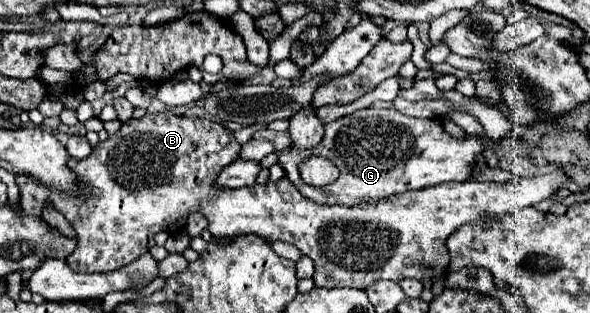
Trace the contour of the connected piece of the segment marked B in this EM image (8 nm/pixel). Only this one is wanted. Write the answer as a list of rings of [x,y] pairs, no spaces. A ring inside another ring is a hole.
[[[144,115],[140,121],[126,121],[114,135],[92,147],[86,159],[70,159],[72,171],[80,177],[86,187],[86,199],[70,197],[66,193],[46,191],[38,181],[30,177],[16,177],[20,187],[20,205],[28,215],[40,215],[44,201],[50,201],[76,231],[76,249],[66,257],[66,263],[76,273],[108,273],[122,265],[132,263],[148,249],[148,239],[160,231],[176,235],[186,227],[190,213],[200,211],[208,223],[214,237],[238,237],[254,233],[268,243],[286,241],[294,245],[302,255],[314,261],[316,273],[314,281],[318,287],[356,287],[366,289],[380,279],[402,281],[406,277],[432,279],[446,267],[446,239],[462,225],[484,225],[488,227],[494,219],[514,213],[518,209],[536,205],[552,195],[556,195],[564,183],[570,181],[564,169],[556,167],[550,173],[520,177],[514,183],[484,183],[484,181],[464,181],[464,183],[442,183],[438,187],[426,187],[416,191],[404,191],[394,197],[364,201],[352,207],[344,205],[318,205],[304,199],[300,191],[282,177],[276,183],[250,185],[240,189],[216,187],[218,173],[234,161],[240,153],[240,143],[234,139],[232,131],[224,125],[210,121],[206,117],[184,117],[184,115]]]

